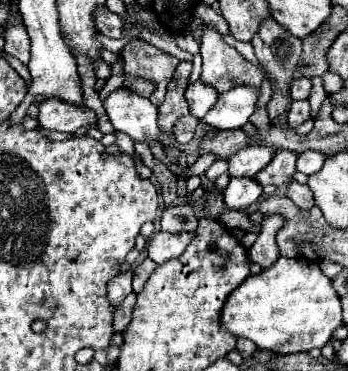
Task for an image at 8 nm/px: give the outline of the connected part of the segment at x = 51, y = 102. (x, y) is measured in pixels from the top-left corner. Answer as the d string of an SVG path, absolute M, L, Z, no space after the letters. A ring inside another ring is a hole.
M44 99L40 103L38 123L46 131L74 133L80 127L96 123L96 115L86 107L74 107L60 99Z

